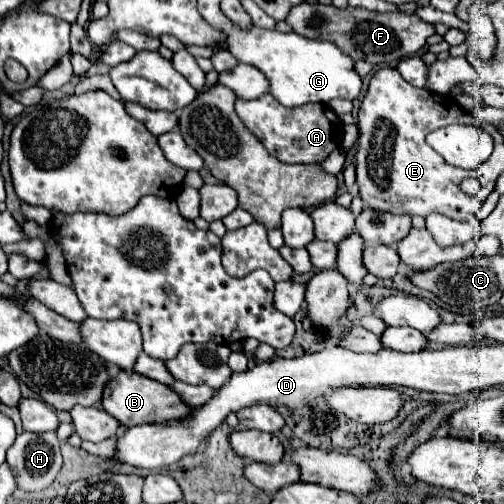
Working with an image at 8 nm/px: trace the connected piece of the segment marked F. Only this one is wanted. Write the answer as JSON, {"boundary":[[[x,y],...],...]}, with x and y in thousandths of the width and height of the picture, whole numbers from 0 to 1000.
{"boundary":[[[611,4],[583,12],[567,32],[567,44],[595,71],[627,79],[667,79],[702,119],[726,119],[734,127],[770,127],[770,131],[786,131],[794,119],[821,111],[833,95],[841,95],[845,75],[861,67],[861,52],[833,40],[825,28],[734,24],[698,12],[675,20],[659,8],[643,12]]]}

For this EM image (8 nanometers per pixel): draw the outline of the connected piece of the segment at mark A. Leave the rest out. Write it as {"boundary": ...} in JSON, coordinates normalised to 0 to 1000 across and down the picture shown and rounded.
{"boundary":[[[540,190],[508,198],[468,198],[468,222],[484,250],[528,290],[528,298],[567,325],[631,325],[675,294],[683,246],[671,226],[643,206],[607,206],[603,214],[563,214]]]}

